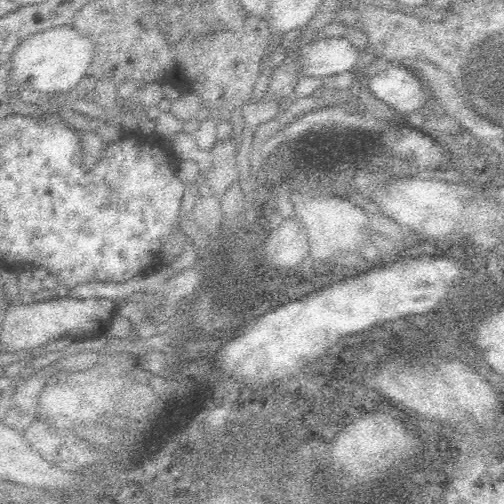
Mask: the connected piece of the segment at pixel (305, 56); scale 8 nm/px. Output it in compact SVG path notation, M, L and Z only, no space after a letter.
M324 38L324 40L314 40L312 44L308 44L308 46L304 46L304 48L300 49L302 52L300 52L300 56L298 56L298 65L300 65L300 71L302 71L302 74L306 74L306 76L322 76L322 78L326 78L326 76L332 76L332 74L340 74L340 72L348 72L350 68L354 68L354 62L356 62L356 58L360 58L362 60L362 57L358 57L358 52L356 52L356 48L350 44L350 42L346 42L344 38Z

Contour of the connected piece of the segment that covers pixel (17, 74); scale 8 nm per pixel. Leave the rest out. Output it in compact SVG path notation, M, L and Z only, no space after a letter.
M72 26L42 30L22 40L22 44L10 59L9 75L12 74L18 88L30 86L44 94L66 94L68 90L72 91L76 84L87 81L86 78L82 80L82 76L86 74L94 50L96 47L90 42L90 38L80 36Z

